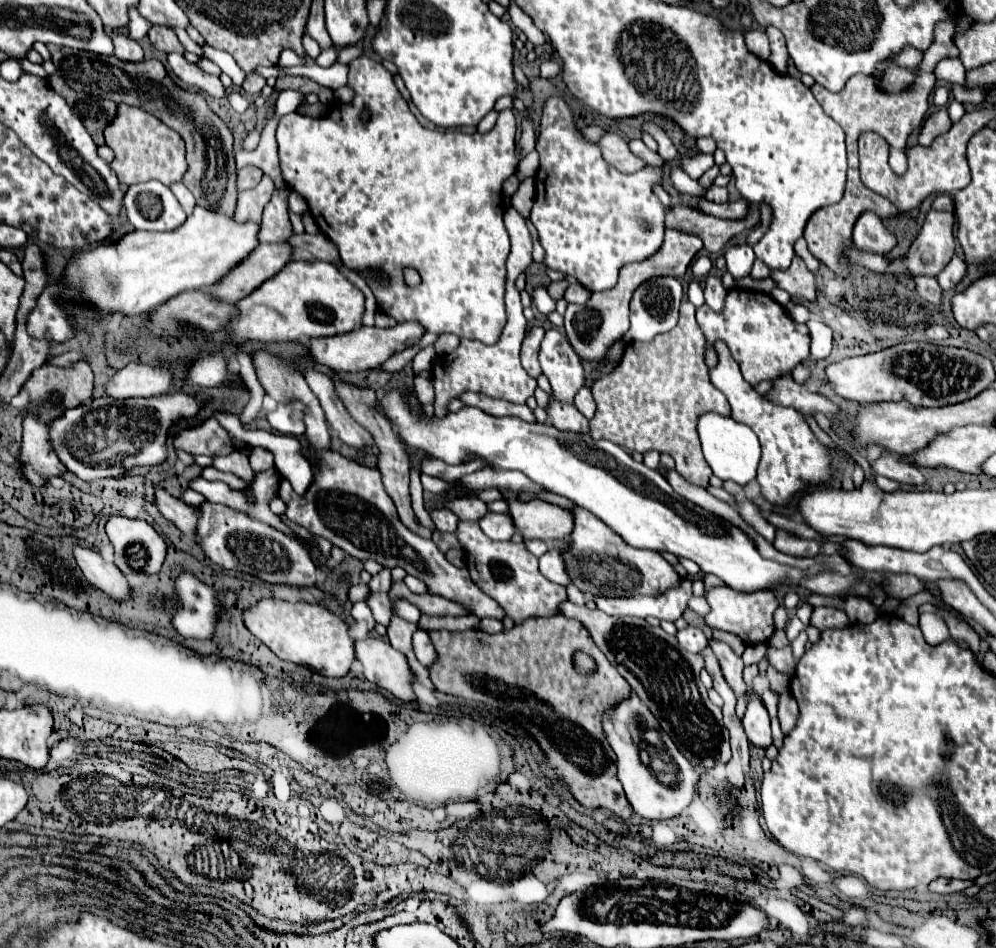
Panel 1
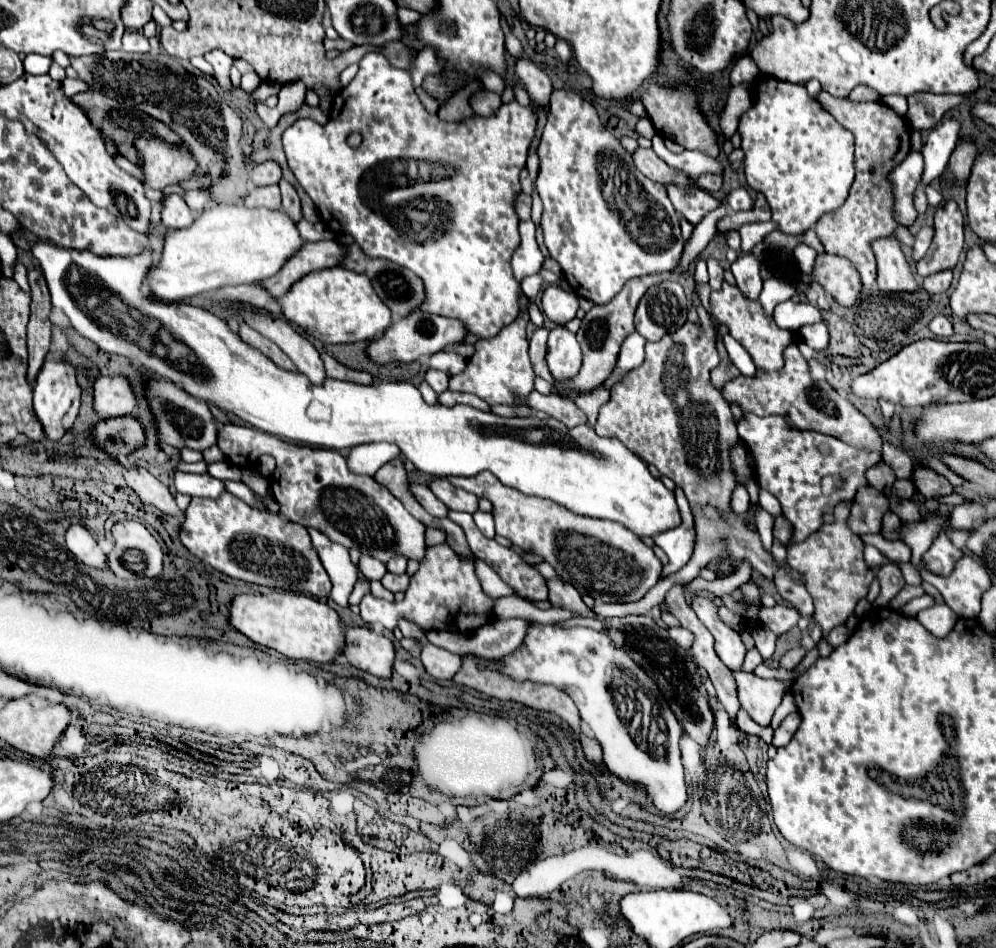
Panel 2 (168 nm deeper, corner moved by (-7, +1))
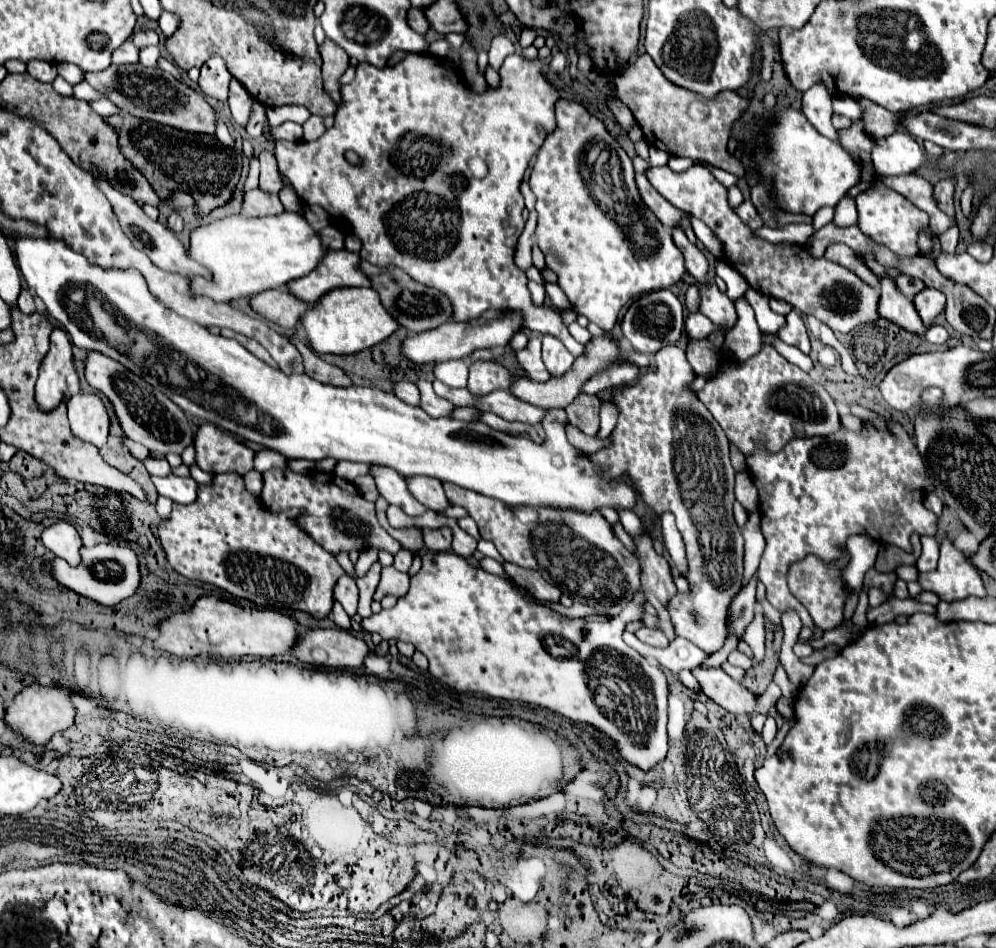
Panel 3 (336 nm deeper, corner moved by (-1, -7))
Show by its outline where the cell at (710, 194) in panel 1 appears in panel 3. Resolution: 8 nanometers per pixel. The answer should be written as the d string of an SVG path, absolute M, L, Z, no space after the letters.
M745 200L741 206L735 208L735 212L737 212L737 216L739 216L739 218L741 218L741 220L751 228L751 230L757 230L757 228L763 226L763 222L761 222L757 210L753 208L751 200Z

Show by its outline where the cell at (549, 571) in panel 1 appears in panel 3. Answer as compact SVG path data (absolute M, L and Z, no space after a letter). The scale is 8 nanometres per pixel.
M479 540L479 542L477 542L477 550L479 550L481 554L485 554L485 556L491 556L491 558L495 558L495 560L500 563L505 562L501 554L497 552L497 548L495 548L495 546L493 546L489 540Z

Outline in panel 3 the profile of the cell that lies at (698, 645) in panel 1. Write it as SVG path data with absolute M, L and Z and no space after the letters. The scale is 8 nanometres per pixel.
M639 628L639 630L635 632L635 636L637 636L641 642L645 642L645 644L649 644L649 646L655 646L655 648L665 648L665 646L669 646L669 638L667 638L661 630Z

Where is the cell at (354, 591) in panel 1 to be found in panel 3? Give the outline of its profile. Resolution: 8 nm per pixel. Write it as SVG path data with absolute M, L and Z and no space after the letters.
M393 566L383 568L379 580L379 586L373 595L373 601L381 601L383 596L393 594L393 596L403 596L409 588L409 576L397 572Z

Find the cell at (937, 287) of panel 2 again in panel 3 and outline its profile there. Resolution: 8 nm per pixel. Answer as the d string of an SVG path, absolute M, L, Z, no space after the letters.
M935 288L921 290L917 294L917 298L913 298L913 302L915 302L915 308L917 308L925 326L931 326L933 318L939 316L945 308L945 296L943 296L943 292L939 292Z

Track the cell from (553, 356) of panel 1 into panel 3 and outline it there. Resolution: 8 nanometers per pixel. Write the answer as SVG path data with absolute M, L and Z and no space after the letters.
M543 336L543 362L551 376L563 376L573 364L573 356L567 352L567 348L553 336Z

